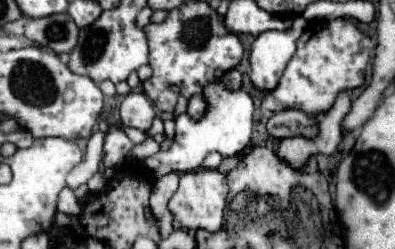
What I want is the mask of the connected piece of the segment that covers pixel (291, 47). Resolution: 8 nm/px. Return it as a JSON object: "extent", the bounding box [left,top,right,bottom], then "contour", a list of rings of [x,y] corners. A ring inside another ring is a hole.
{"extent":[250,19,306,93],"contour":[[[296,19],[292,29],[286,31],[264,31],[252,43],[250,53],[250,79],[262,93],[272,93],[296,51],[296,39],[304,31],[306,21]]]}

